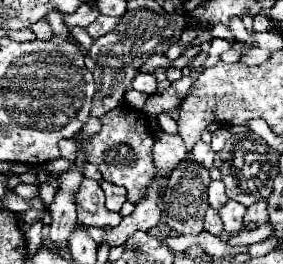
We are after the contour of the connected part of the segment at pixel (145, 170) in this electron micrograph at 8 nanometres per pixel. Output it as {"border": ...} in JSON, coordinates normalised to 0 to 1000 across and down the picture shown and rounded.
{"border":[[[399,409],[357,447],[357,500],[300,538],[307,614],[343,629],[343,644],[364,659],[364,682],[442,705],[456,765],[491,765],[491,750],[505,750],[512,705],[527,705],[548,659],[548,621],[534,591],[541,508],[505,443],[519,455],[519,439],[495,417],[456,424],[449,409]]]}

